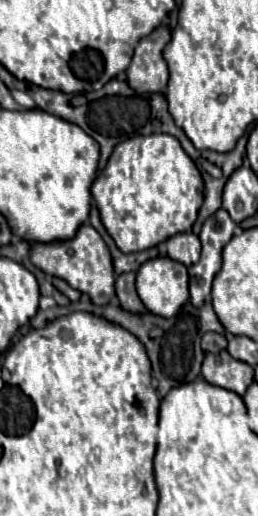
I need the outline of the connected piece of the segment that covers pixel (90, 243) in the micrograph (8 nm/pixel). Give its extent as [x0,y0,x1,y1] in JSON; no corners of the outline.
[30,224,114,306]

